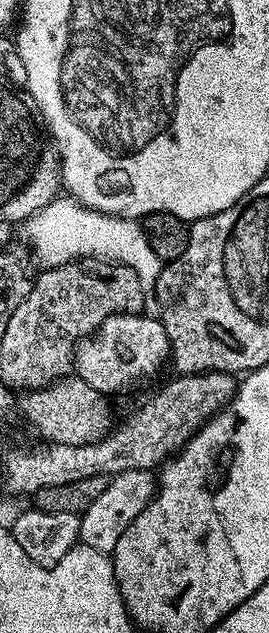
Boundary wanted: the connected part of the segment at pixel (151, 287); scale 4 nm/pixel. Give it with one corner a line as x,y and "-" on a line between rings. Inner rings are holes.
58,195
47,207
31,214
23,222
23,229
24,244
31,250
36,264
38,261
45,269
54,269
82,257
95,257
131,267
131,271
139,275
139,283
146,295
152,294
157,288
163,263
155,251
151,251
151,243
147,243
147,235
140,220
113,217
110,213
89,209
68,195

